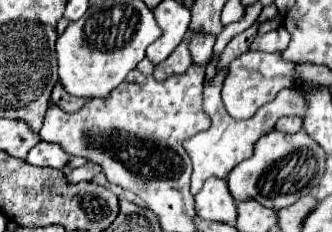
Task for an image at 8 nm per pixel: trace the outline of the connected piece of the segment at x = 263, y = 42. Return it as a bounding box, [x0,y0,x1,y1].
[250,26,288,52]

